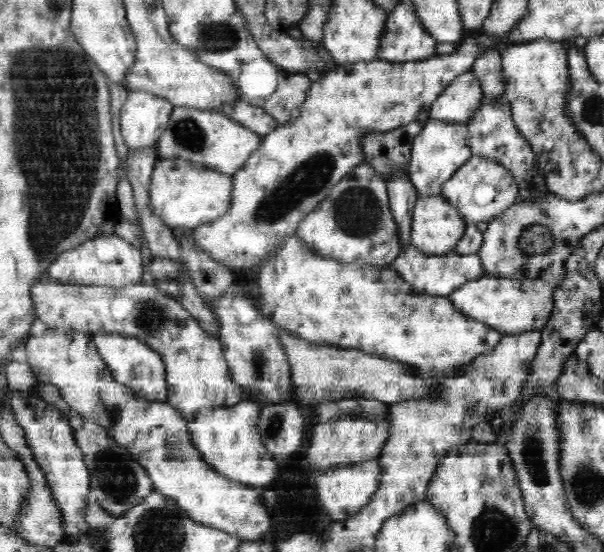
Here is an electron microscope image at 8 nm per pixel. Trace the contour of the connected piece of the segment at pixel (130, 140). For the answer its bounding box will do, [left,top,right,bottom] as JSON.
[120,91,174,149]

